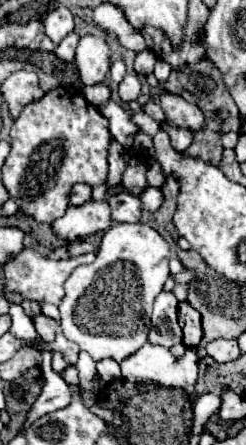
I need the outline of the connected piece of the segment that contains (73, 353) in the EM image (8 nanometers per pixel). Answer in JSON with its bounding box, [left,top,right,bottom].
[39,331,79,365]

